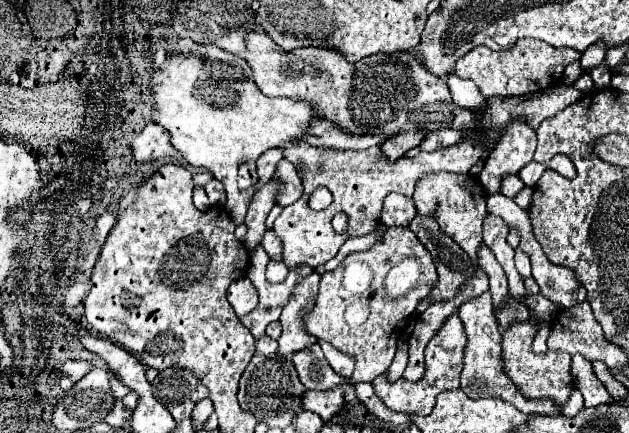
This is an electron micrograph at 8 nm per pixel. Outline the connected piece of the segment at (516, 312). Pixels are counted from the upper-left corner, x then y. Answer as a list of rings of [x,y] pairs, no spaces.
[[[511,297],[508,298],[506,304],[495,314],[497,322],[504,330],[514,322],[527,322],[532,315],[524,304],[516,302]]]

